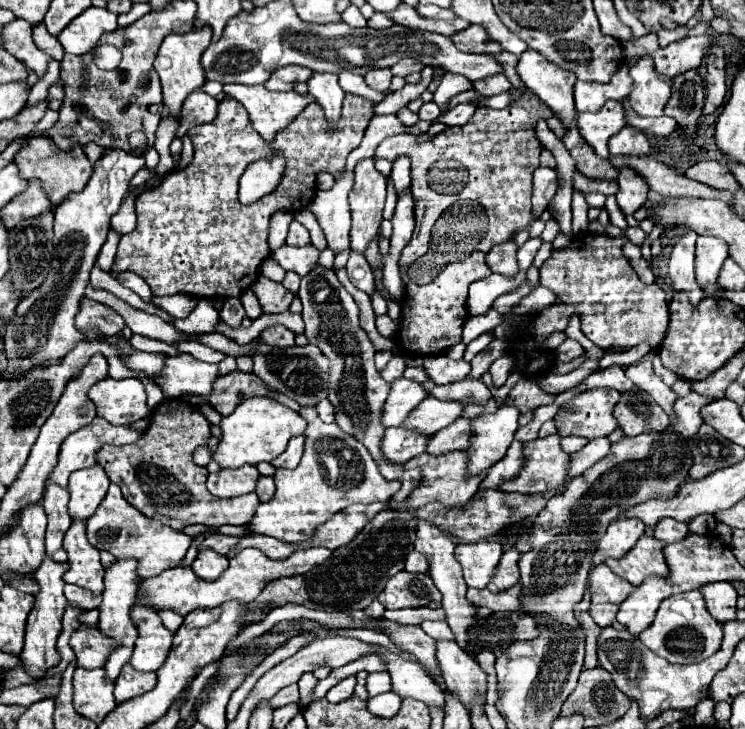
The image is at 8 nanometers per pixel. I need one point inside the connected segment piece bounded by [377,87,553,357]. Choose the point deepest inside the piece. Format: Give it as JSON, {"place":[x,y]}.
{"place":[486,183]}

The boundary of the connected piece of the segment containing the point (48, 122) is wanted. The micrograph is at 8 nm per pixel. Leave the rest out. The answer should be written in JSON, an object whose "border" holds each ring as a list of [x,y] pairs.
{"border":[[[47,108],[43,118],[35,126],[35,134],[39,134],[44,130],[51,128],[59,119],[58,112]]]}

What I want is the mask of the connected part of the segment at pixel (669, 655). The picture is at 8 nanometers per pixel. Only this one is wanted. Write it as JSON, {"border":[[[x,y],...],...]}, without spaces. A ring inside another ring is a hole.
{"border":[[[699,591],[679,593],[665,599],[657,611],[655,621],[639,635],[639,639],[657,655],[665,657],[669,663],[691,665],[701,663],[709,655],[717,653],[723,639],[721,625],[707,613],[703,595]]]}

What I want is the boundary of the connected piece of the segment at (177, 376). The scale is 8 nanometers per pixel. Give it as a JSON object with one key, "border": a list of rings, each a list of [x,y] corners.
{"border":[[[187,353],[167,357],[163,375],[159,375],[159,387],[165,397],[179,397],[183,393],[209,395],[217,379],[217,365],[197,361]]]}

